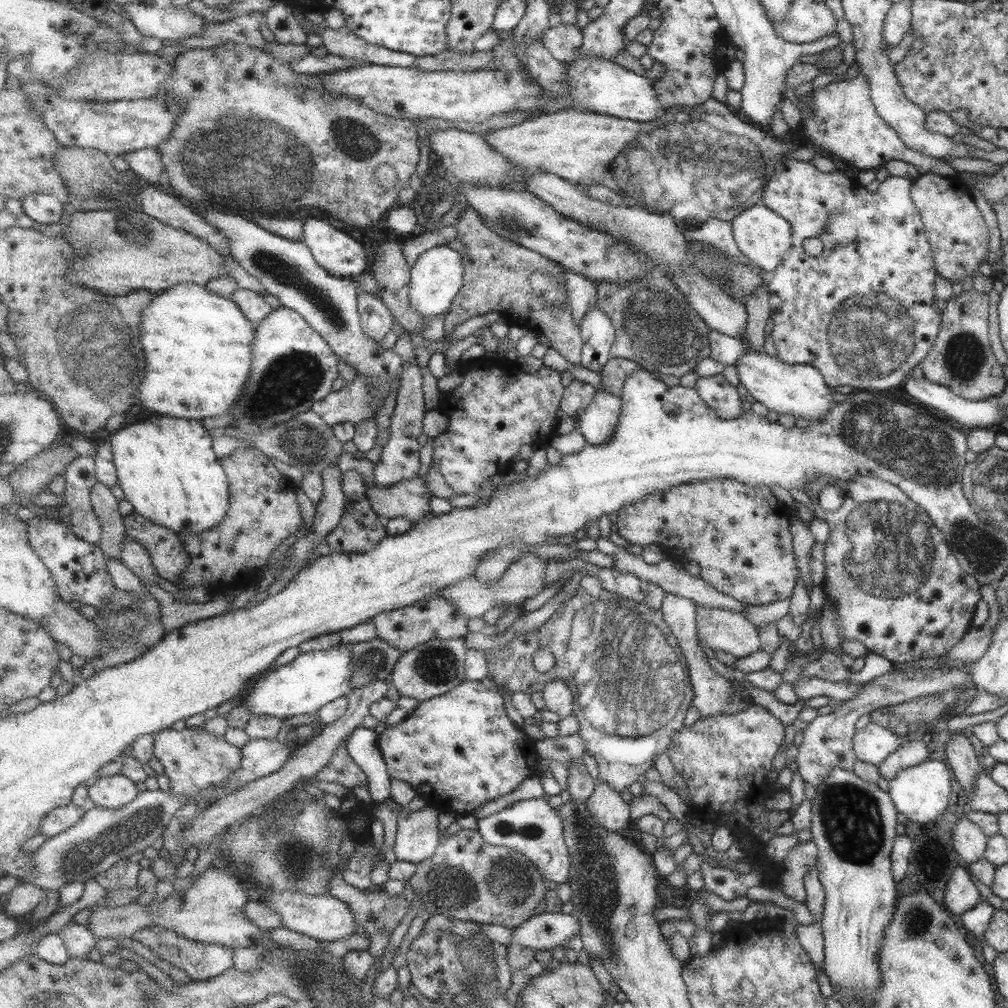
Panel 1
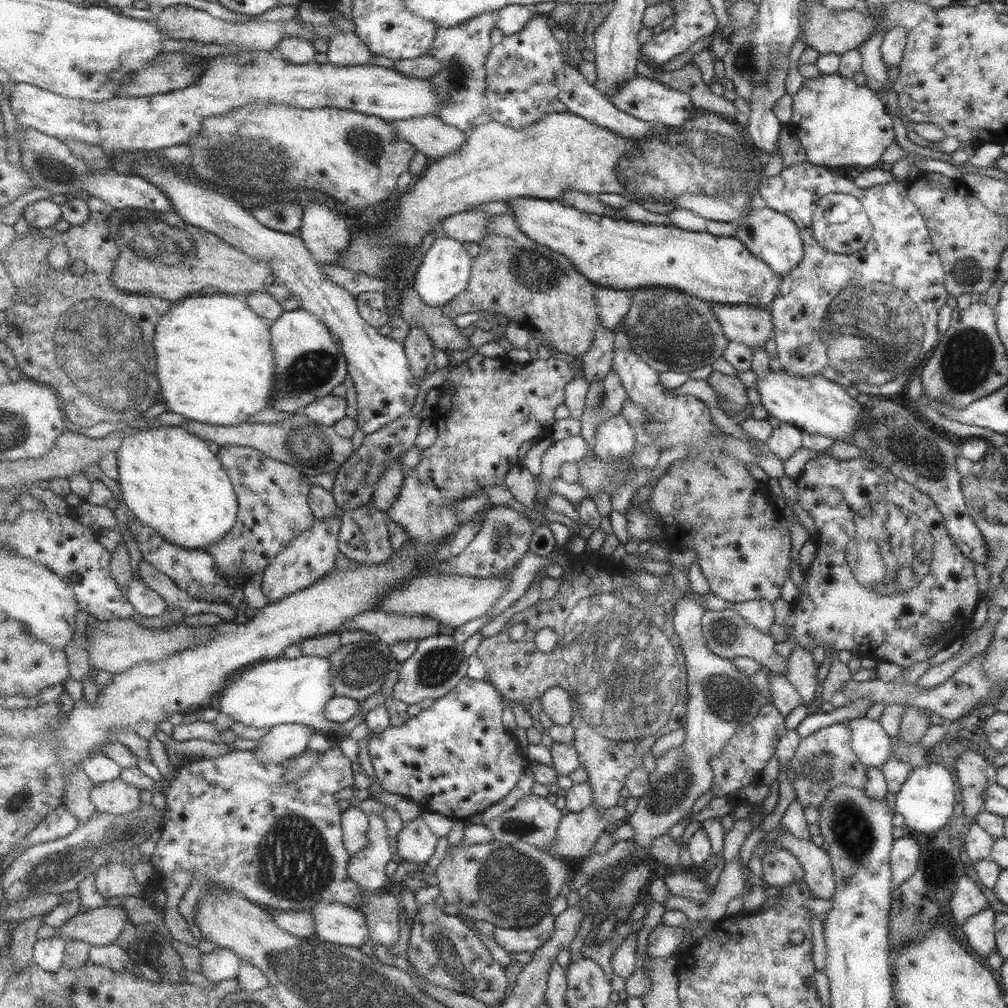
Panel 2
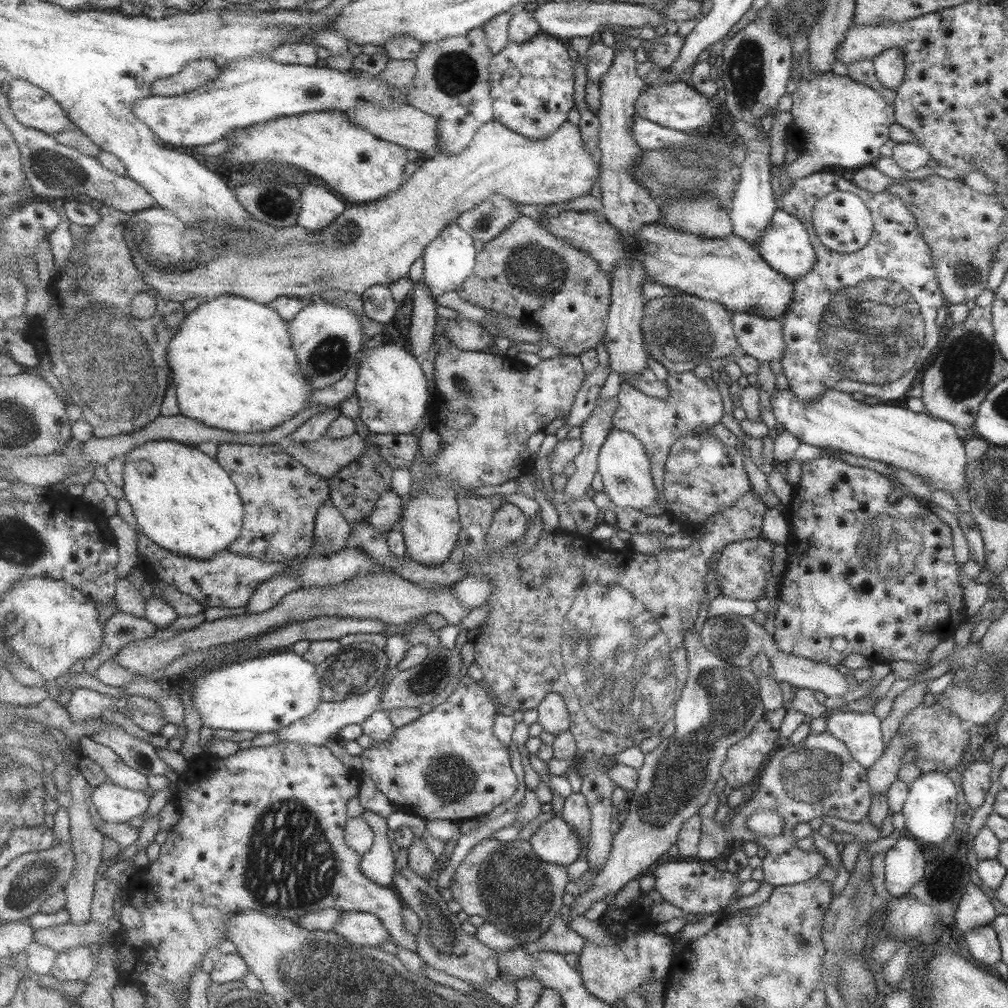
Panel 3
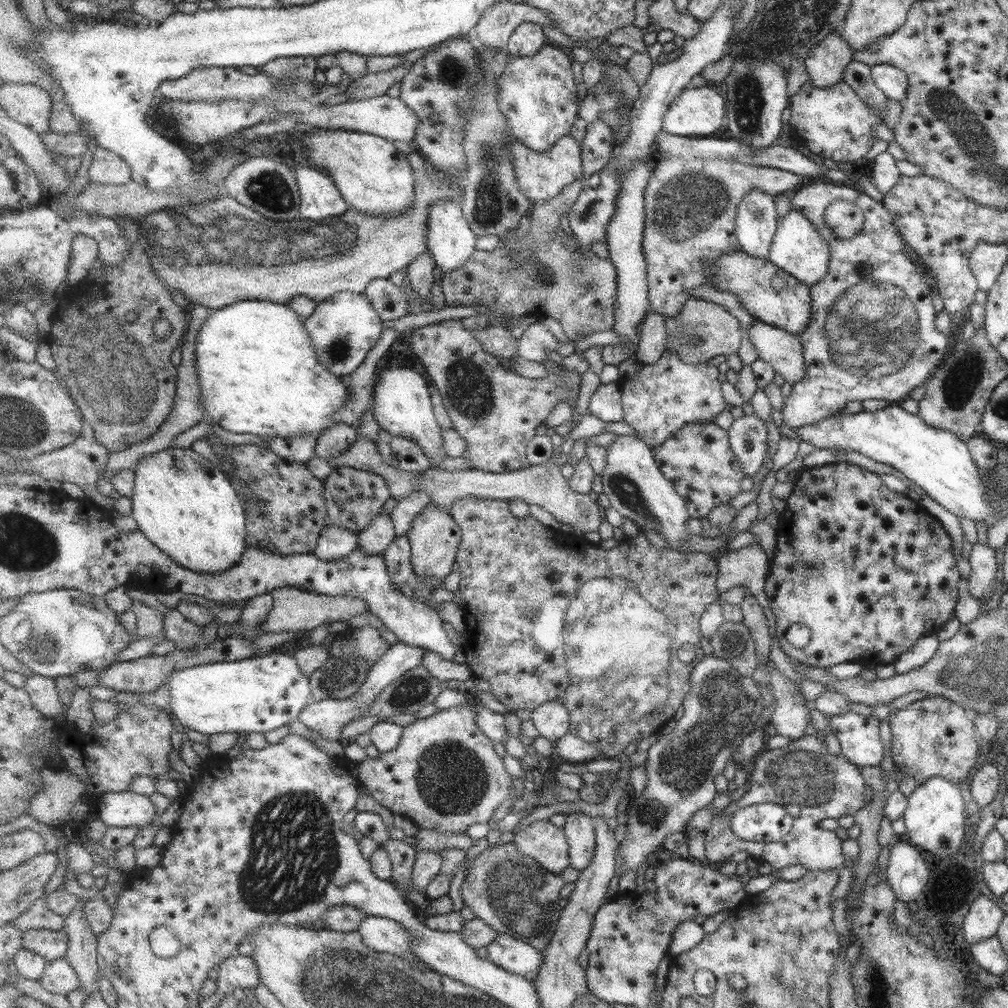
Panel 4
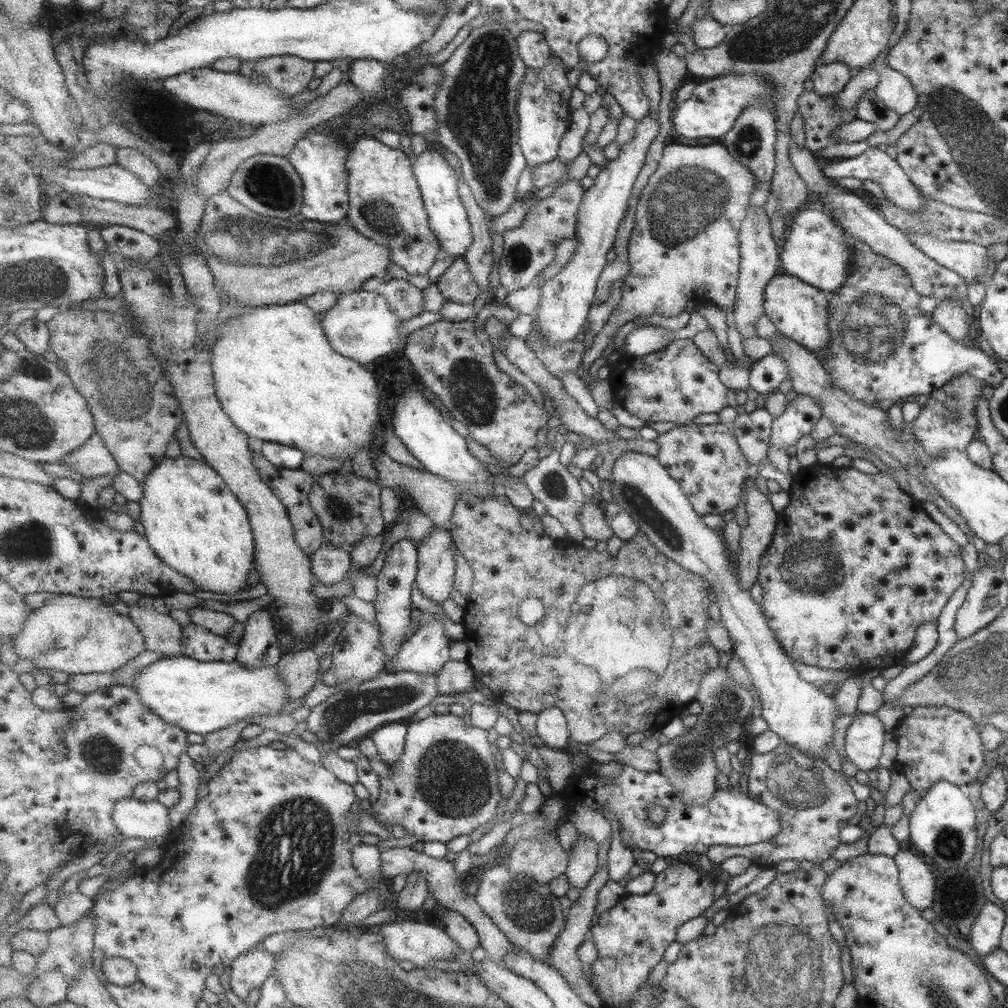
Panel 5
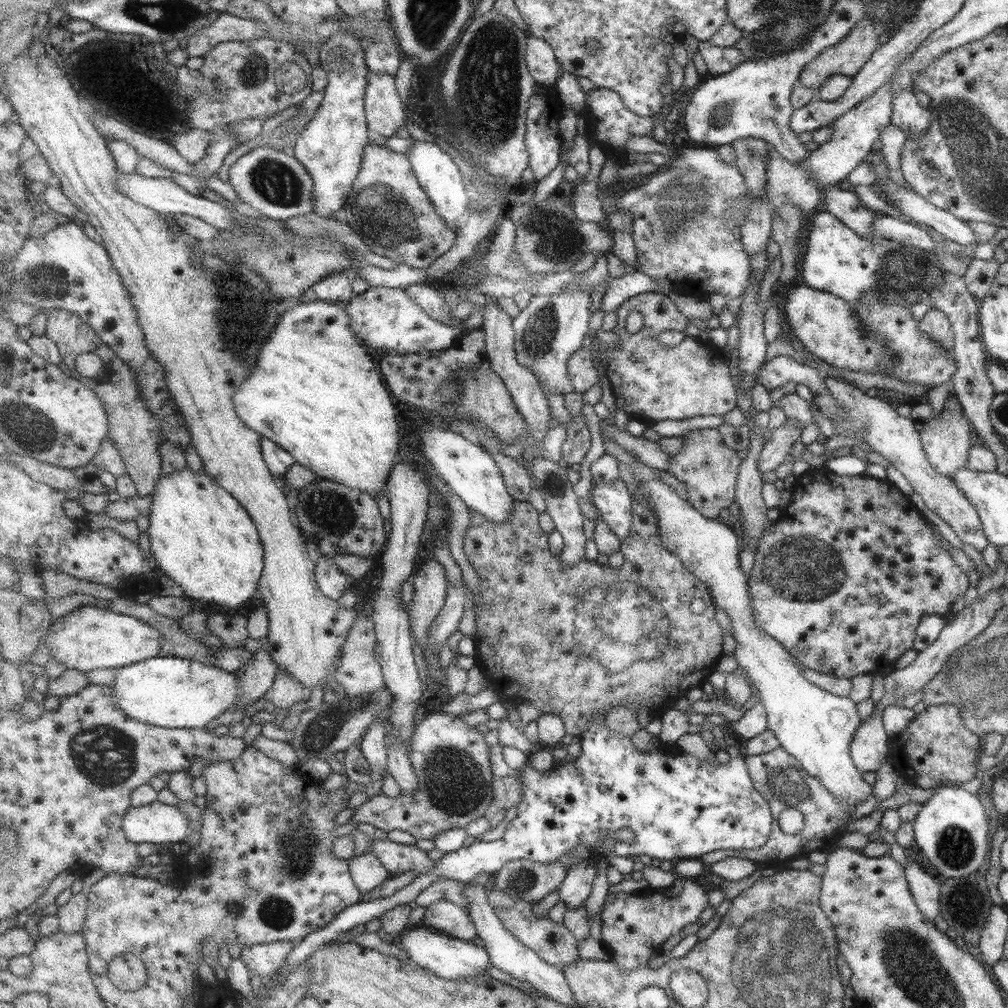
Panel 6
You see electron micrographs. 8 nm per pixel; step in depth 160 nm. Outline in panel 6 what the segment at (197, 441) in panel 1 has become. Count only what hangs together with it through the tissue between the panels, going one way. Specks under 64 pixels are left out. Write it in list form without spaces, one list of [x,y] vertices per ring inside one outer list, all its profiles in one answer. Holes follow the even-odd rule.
[[[189,468],[163,474],[157,481],[150,508],[147,529],[152,542],[152,554],[162,572],[183,590],[184,596],[213,604],[223,610],[239,610],[246,602],[258,597],[259,579],[264,571],[264,544],[260,532],[248,510],[205,470],[195,472]]]

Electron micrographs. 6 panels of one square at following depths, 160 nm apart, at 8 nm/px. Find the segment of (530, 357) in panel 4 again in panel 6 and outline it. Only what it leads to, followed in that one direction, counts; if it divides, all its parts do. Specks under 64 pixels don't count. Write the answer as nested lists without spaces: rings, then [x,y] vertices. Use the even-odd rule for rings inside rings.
[[[661,292],[640,294],[621,305],[617,315],[618,324],[612,330],[617,336],[617,344],[615,346],[612,346],[610,342],[603,344],[596,338],[593,341],[591,340],[593,336],[590,335],[586,339],[584,347],[580,351],[575,352],[571,359],[568,360],[569,379],[573,381],[577,393],[584,393],[591,386],[595,386],[597,383],[600,384],[601,376],[599,376],[599,372],[595,368],[596,358],[602,371],[605,372],[618,408],[625,410],[630,417],[642,422],[656,424],[667,419],[687,420],[696,416],[722,416],[727,414],[727,412],[731,412],[735,406],[738,406],[737,388],[735,381],[733,381],[733,374],[724,362],[725,355],[723,355],[722,349],[714,347],[709,343],[703,343],[699,338],[693,336],[685,337],[680,345],[671,349],[666,349],[658,344],[656,338],[659,334],[667,330],[682,332],[690,322],[681,313],[678,306],[673,303],[669,295]],[[635,311],[642,315],[644,324],[640,331],[635,334],[629,334],[625,330],[627,318],[629,318],[631,312]]]

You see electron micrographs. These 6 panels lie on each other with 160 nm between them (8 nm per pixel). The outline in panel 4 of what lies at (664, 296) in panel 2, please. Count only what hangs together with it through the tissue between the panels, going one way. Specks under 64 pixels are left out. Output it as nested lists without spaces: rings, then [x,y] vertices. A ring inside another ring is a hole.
[[[691,298],[683,305],[679,316],[665,317],[667,325],[667,347],[677,353],[687,364],[700,364],[711,359],[729,359],[739,354],[746,332],[741,322],[729,314],[721,304]]]

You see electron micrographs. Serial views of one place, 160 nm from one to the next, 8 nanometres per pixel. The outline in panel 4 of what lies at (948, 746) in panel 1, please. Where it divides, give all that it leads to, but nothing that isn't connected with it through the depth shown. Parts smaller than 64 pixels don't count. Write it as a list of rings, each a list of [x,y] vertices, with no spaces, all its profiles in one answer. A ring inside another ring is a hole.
[[[985,764],[966,783],[968,784],[966,786],[968,798],[977,807],[985,807],[995,798],[995,792],[999,788],[999,774],[997,774],[997,770],[991,764]]]

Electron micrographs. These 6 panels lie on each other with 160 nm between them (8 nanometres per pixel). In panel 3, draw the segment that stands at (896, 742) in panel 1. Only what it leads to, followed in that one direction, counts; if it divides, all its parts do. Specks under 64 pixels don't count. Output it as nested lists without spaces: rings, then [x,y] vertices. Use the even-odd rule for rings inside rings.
[[[833,709],[826,722],[825,728],[844,742],[851,756],[863,768],[871,767],[884,752],[879,718],[875,718],[872,712],[839,712]]]

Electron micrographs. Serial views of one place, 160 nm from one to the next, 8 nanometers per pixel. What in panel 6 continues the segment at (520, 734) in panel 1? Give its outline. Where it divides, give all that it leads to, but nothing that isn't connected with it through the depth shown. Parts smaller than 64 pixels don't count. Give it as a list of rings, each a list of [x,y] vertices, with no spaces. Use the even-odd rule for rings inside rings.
[[[448,713],[423,714],[410,742],[410,759],[412,767],[419,779],[419,788],[413,794],[401,794],[399,798],[375,796],[367,800],[354,812],[352,822],[366,823],[388,833],[400,830],[414,838],[434,840],[437,835],[451,829],[467,828],[473,820],[484,818],[487,810],[495,800],[493,794],[494,775],[491,770],[491,750],[485,735],[472,725],[467,724],[463,717]]]

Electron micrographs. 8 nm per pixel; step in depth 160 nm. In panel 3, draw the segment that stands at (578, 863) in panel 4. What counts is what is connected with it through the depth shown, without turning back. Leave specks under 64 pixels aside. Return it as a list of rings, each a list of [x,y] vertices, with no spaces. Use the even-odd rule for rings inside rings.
[[[581,792],[573,793],[567,798],[562,818],[567,820],[569,826],[573,826],[577,830],[579,837],[582,838],[581,858],[586,858],[592,830],[592,813],[588,806],[587,798]]]

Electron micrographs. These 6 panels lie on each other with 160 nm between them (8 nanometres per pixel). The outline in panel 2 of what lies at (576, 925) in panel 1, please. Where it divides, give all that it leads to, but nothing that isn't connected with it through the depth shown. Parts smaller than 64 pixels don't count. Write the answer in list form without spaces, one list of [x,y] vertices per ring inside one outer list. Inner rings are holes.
[[[549,913],[533,928],[521,930],[495,928],[494,939],[507,953],[534,953],[553,937],[555,920],[556,917]]]

